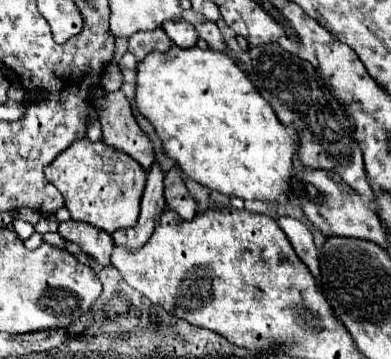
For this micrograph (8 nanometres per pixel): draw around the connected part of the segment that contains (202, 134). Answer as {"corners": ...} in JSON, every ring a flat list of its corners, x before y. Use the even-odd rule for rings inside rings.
{"corners":[[171,46,167,54,161,54,161,52,153,52,151,56,147,56,147,60,143,60,139,66,137,66,137,108,141,110,141,114,145,114,151,124,155,126,157,130,157,136,161,138,163,142,163,148,165,152,177,160,177,166,185,172,187,178,211,188,211,190,217,190,225,196,237,196,241,200,263,200,263,202,275,202,275,204,287,204,289,202,289,194,291,194,291,178,293,178,293,172,295,172,295,166,293,166,293,160,297,158,297,150,299,150,299,136,295,136,297,132,293,128,287,128,279,122,277,114,273,112,271,104,257,92,257,88,253,86,253,82,249,80,249,76,225,54,225,52,217,52,217,50,201,50,201,48,191,48,191,50,185,50,185,48,179,48,179,46]]}

